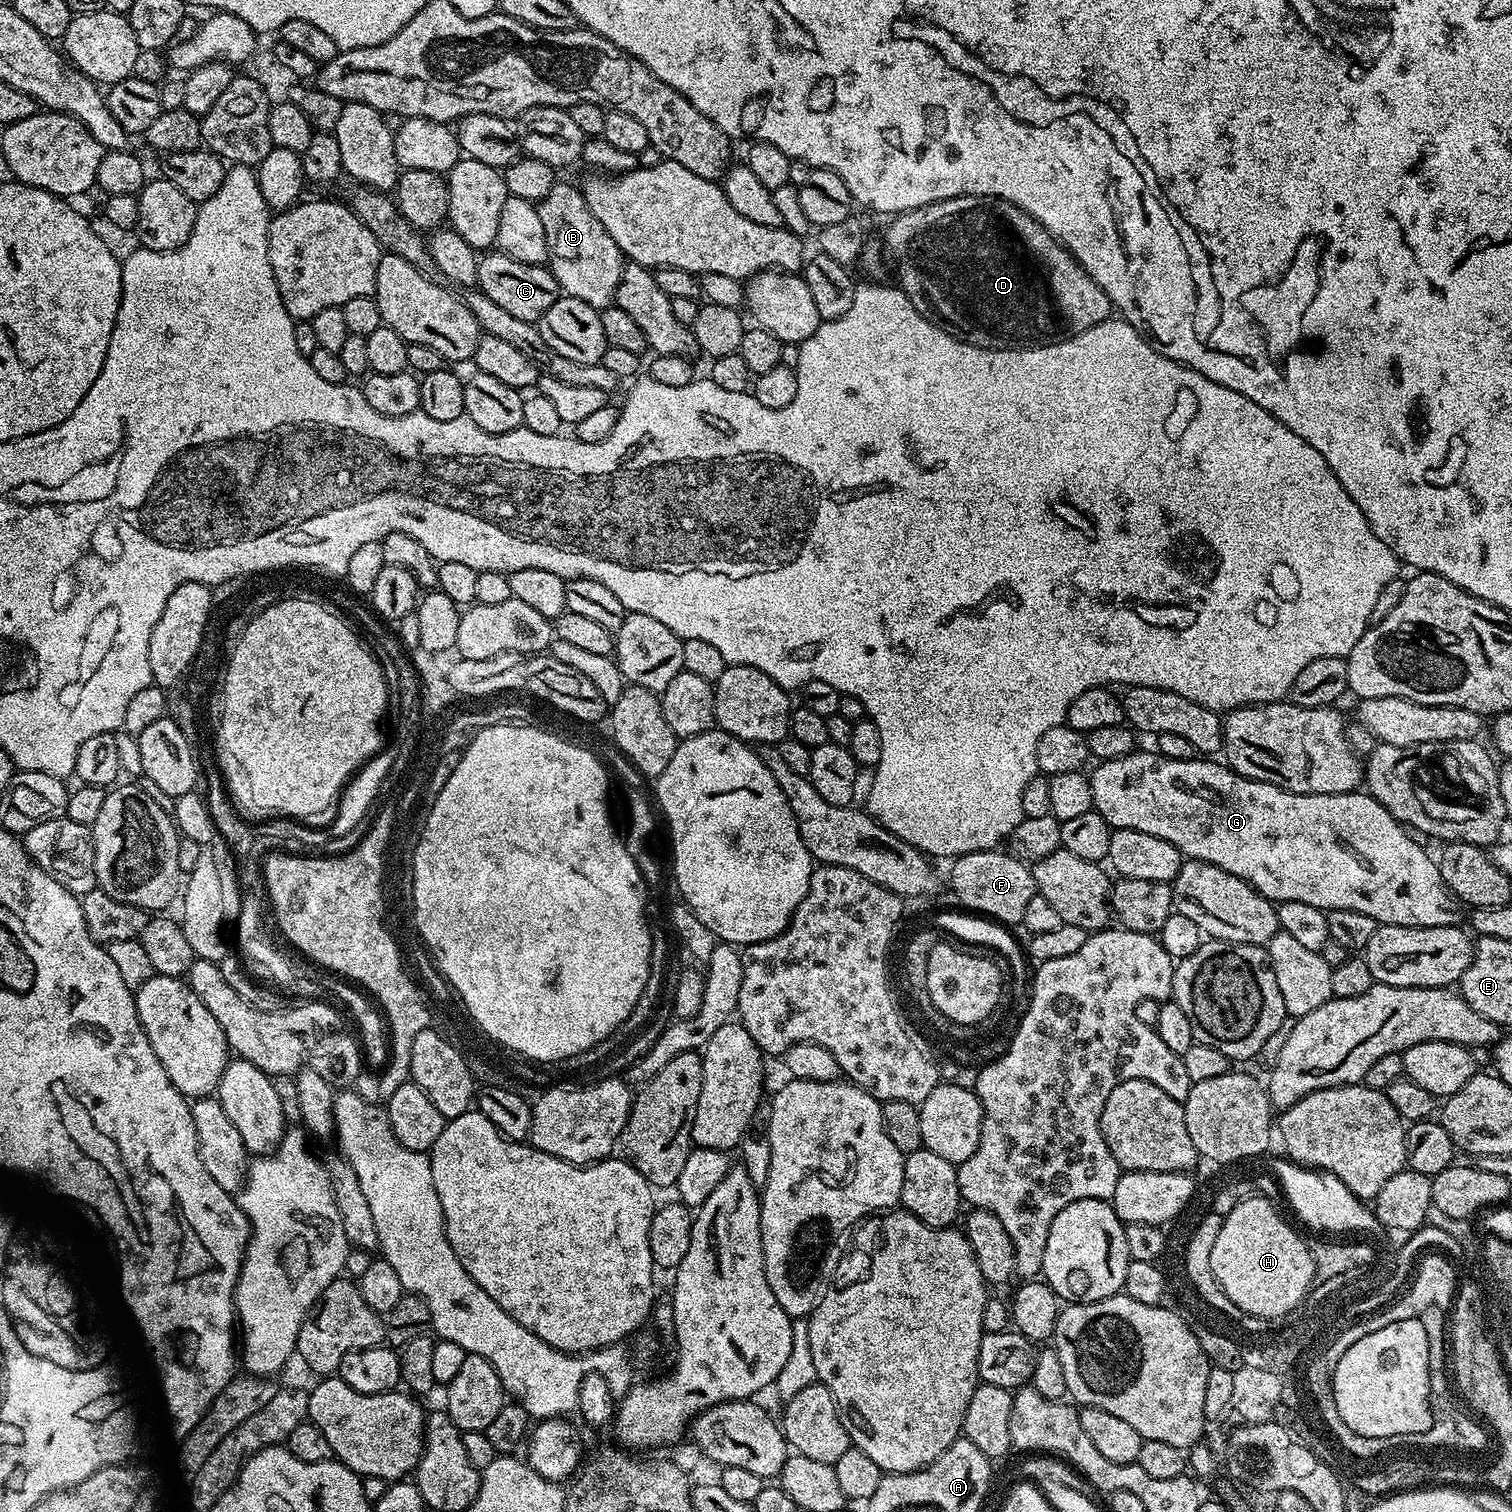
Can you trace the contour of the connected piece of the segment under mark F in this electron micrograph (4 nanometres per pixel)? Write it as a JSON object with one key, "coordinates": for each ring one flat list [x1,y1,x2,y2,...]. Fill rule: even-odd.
{"coordinates":[[989,850,986,852,967,852,964,856,957,856,952,864,952,892,965,904,963,906,969,913,979,914,983,917,999,921,1005,926,1023,925,1026,906,1030,898,1037,896,1036,883,1032,877,1031,867,1025,861,1009,854,1004,850]]}

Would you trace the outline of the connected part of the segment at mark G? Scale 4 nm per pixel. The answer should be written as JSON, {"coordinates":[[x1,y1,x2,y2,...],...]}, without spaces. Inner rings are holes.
{"coordinates":[[1137,750,1126,754,1126,758,1114,758,1113,760,1101,760,1095,765,1096,769,1091,769,1090,779,1092,781,1092,806,1098,813,1102,814,1102,818,1106,818,1108,825,1115,829,1129,828,1130,830,1142,830,1142,834,1154,834,1158,838,1162,838,1166,842,1170,842,1178,849,1181,857,1190,860,1201,860,1207,864,1213,864,1218,866,1222,870,1226,870,1226,874,1234,874,1238,878,1242,878,1252,888,1260,892,1268,900,1273,902,1283,902,1289,900,1290,902,1307,902,1309,906,1318,906,1325,910,1358,910,1358,914,1370,914,1370,918,1376,920,1377,925,1381,924,1393,924,1394,926,1418,926,1419,928,1425,928,1426,926,1456,926,1461,923,1460,911,1462,911,1461,905,1458,903,1452,892,1442,882,1442,874,1440,873,1440,865,1435,859,1432,860,1427,855,1429,854,1422,846,1417,846,1415,842,1410,842,1410,838,1406,838,1406,827,1401,824,1399,820,1395,820,1390,814,1390,810,1386,810,1386,806,1382,806,1374,797,1369,796,1367,791,1357,790,1354,792,1347,792,1346,794,1318,794,1317,796,1307,796,1306,794,1294,794,1293,792,1287,792,1282,790,1278,786,1273,784,1267,784,1266,782,1258,782,1257,780,1251,780,1246,778,1242,774,1235,772,1233,768,1229,768,1227,763,1219,762,1215,764,1215,759,1212,758,1197,758,1194,760,1175,760,1174,758,1166,758,1161,756,1159,752,1155,750,1149,750,1149,752,1143,752,1143,750]]}

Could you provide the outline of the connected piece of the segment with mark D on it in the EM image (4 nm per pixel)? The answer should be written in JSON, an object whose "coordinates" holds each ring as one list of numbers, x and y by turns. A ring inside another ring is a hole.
{"coordinates":[[959,196,921,208,912,208,908,212,893,215,889,220,892,221,884,232,882,248,887,259,889,256,896,267,895,283,908,295,914,310,953,334,963,334,975,348,1039,348,1042,344,1056,344,1106,322,1113,315,1114,309,1110,298,1106,298,1106,290,1102,290,1102,286,1098,286,1098,282,1094,282,1094,278,1086,274,1086,270,1059,240,1054,239,1033,216,1026,214,1009,200,997,200,991,196]]}

